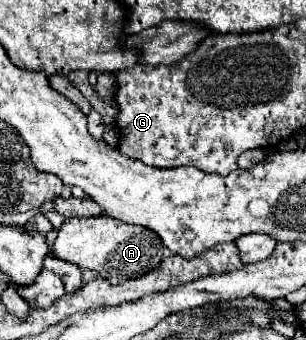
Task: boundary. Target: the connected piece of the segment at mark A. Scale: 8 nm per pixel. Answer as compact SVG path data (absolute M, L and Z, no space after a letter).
M104 214L88 218L68 218L58 232L52 254L80 268L90 268L112 284L120 284L158 268L164 258L164 244L152 230L144 226L132 226Z

